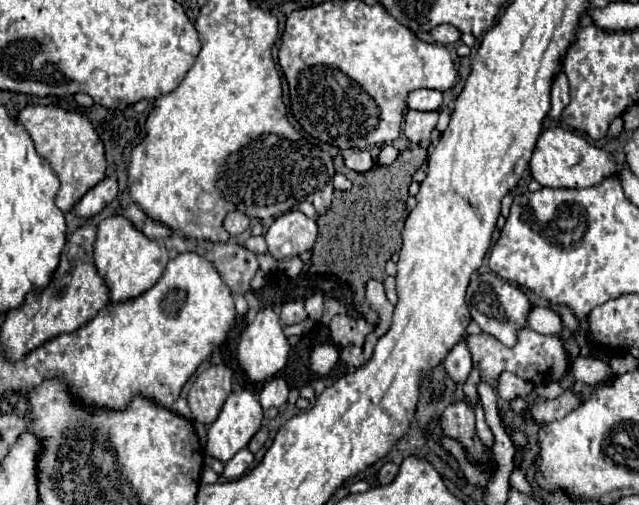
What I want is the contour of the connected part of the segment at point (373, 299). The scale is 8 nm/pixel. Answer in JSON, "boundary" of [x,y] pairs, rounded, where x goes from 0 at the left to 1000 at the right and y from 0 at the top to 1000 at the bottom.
{"boundary":[[[577,556],[577,560],[574,560],[574,568],[571,568],[571,592],[574,592],[577,608],[593,620],[593,640],[590,640],[587,651],[571,667],[571,679],[568,679],[568,703],[571,703],[571,711],[577,711],[577,707],[584,703],[584,687],[587,687],[587,679],[590,679],[590,671],[593,671],[596,663],[603,663],[606,651],[612,648],[615,604],[606,596],[603,572],[599,572],[599,560],[596,560],[596,556]]]}

